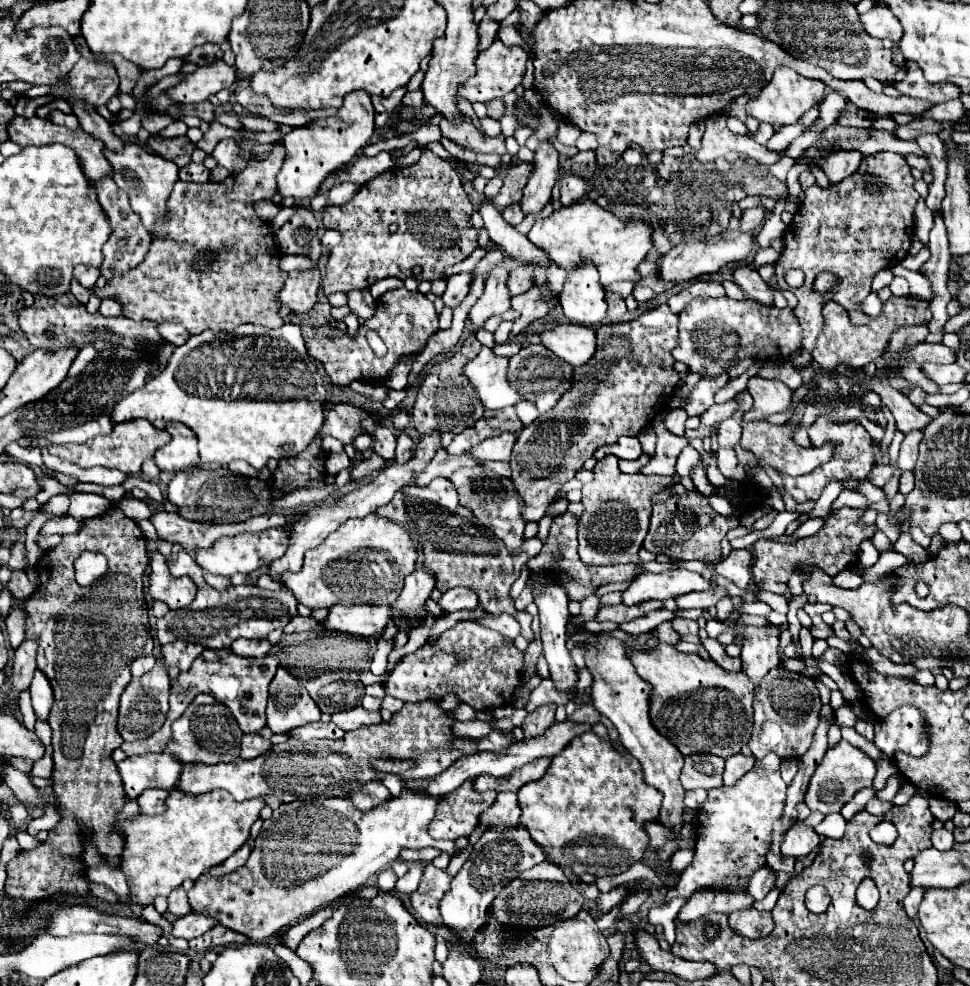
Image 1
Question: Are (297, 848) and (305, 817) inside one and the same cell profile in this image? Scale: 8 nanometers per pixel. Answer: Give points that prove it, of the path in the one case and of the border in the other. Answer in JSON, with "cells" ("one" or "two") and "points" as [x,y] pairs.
{"cells":"one","points":[[296,833]]}

